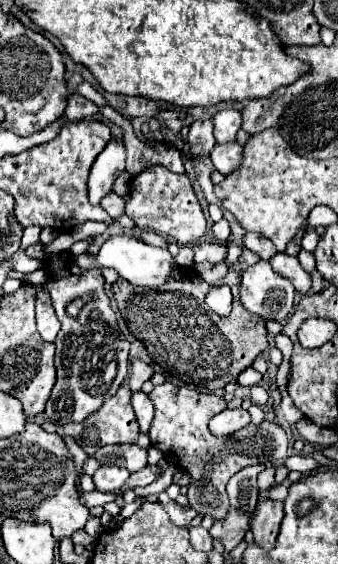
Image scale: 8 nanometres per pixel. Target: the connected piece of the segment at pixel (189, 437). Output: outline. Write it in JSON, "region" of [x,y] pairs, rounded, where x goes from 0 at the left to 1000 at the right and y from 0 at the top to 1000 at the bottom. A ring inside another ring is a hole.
{"region":[[[488,676],[482,683],[459,683],[441,704],[459,718],[459,743],[441,764],[447,789],[476,796],[500,821],[524,821],[565,839],[565,860],[553,874],[559,895],[601,917],[612,913],[630,924],[666,920],[678,906],[666,860],[701,835],[760,824],[772,817],[766,807],[820,807],[820,824],[831,824],[849,807],[843,764],[820,750],[796,746],[778,746],[772,754],[737,754],[672,778],[630,775],[612,757],[618,743],[672,723],[672,713],[648,700],[583,697]]]}

